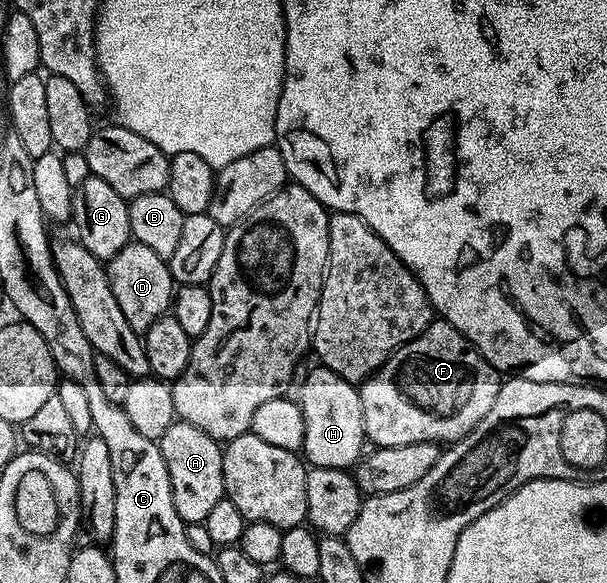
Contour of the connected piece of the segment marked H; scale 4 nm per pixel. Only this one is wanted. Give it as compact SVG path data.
M317 364L315 368L300 381L298 404L306 423L303 460L312 467L351 470L366 446L359 388L324 365Z

